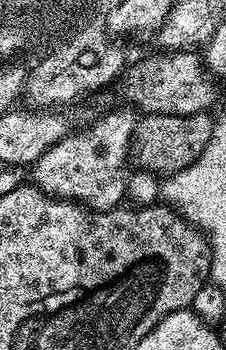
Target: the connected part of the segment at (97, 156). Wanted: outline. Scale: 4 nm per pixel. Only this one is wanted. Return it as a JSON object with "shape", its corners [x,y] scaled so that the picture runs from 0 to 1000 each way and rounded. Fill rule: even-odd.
{"shape":[[[504,311],[350,380],[314,377],[252,403],[142,474],[146,526],[221,563],[336,574],[416,603],[527,594],[562,560],[558,457],[575,449],[575,389],[593,334],[558,311]]]}

